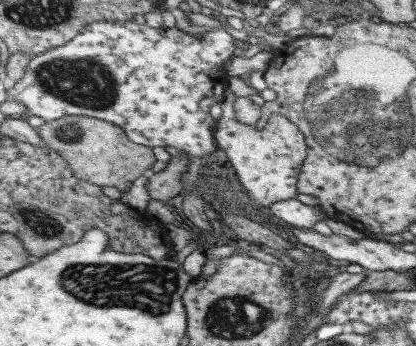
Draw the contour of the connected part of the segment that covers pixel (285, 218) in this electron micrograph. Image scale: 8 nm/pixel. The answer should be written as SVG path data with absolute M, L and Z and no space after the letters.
M297 198L279 201L273 204L270 211L283 222L302 228L312 228L317 221L324 221L327 218L327 214L322 210L321 205L307 205Z

